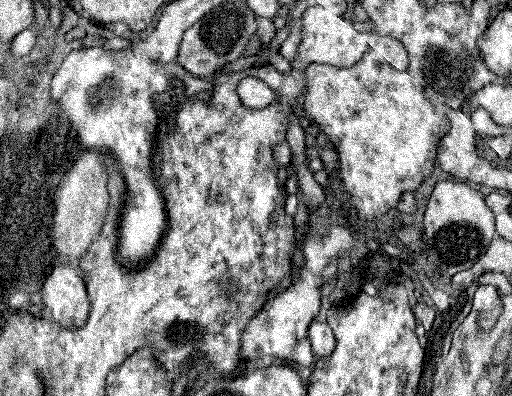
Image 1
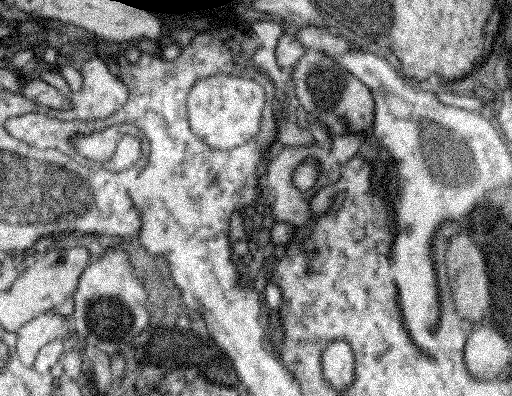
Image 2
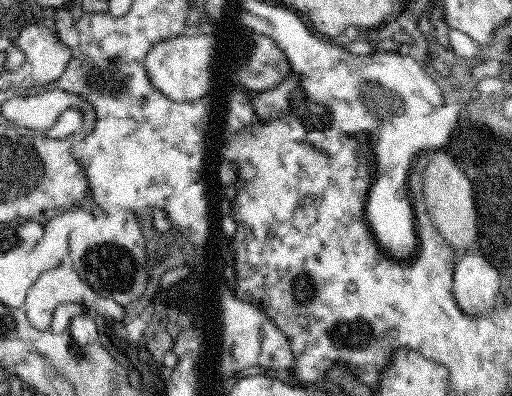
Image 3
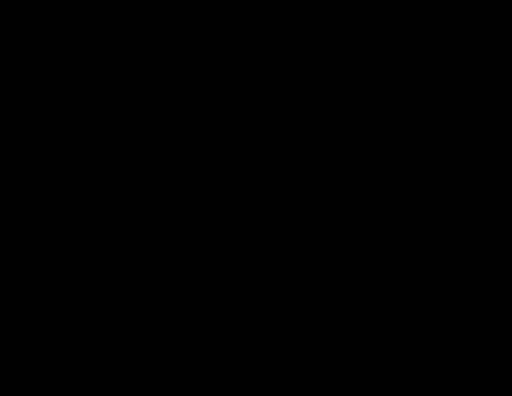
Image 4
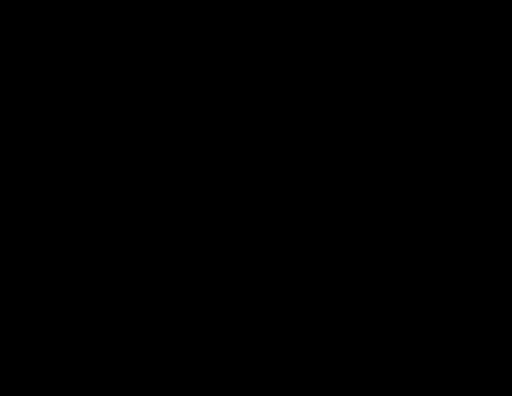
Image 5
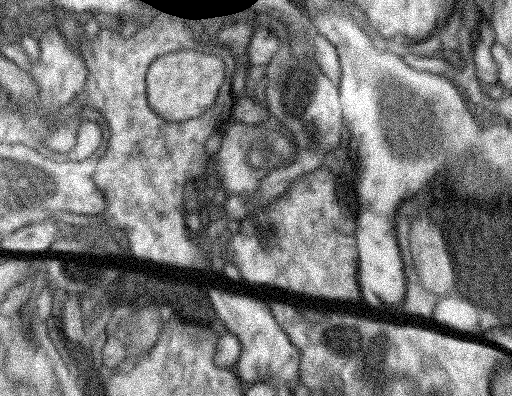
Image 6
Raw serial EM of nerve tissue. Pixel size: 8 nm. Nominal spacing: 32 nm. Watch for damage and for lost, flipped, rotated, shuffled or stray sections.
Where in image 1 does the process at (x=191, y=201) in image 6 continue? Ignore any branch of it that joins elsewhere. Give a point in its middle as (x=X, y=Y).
(x=328, y=157)

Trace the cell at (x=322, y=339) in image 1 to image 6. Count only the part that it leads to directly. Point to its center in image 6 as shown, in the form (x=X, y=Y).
(x=228, y=352)

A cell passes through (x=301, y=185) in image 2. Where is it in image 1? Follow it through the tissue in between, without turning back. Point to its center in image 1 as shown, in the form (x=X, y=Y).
(x=254, y=95)

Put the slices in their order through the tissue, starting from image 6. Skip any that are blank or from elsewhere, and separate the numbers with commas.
6, 2, 3, 1

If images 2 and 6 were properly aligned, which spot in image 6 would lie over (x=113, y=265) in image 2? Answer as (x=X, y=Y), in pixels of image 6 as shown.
(x=77, y=240)

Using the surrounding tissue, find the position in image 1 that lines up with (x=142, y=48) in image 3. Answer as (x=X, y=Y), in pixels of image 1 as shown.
(x=410, y=42)

